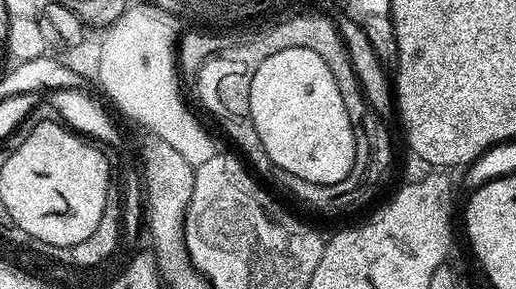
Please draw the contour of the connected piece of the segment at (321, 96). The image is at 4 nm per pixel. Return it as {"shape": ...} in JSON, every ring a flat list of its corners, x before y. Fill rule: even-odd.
{"shape":[[311,49,271,53,251,81,251,131,257,134,270,164,308,182,338,183,355,160,355,140,347,106,331,69]]}

